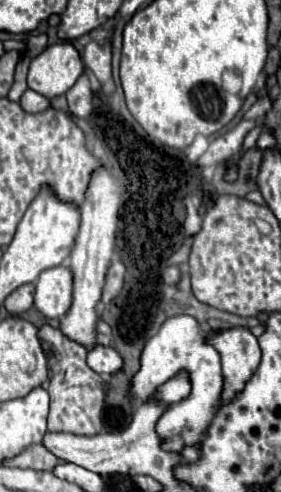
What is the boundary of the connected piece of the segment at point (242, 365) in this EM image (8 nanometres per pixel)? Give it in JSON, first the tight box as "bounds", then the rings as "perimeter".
{"bounds":[207,328,261,406],"perimeter":[[[221,328],[207,334],[207,342],[219,352],[223,368],[221,406],[235,400],[261,364],[259,340],[247,328]]]}

